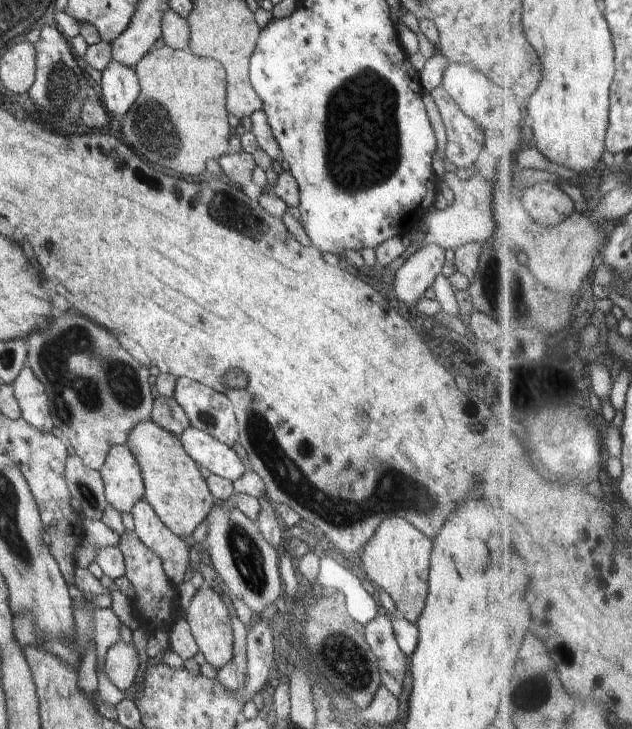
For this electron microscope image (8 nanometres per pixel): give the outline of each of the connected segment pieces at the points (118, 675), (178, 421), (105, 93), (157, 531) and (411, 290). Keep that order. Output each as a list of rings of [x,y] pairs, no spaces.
[[[116,642],[107,650],[105,657],[104,672],[110,678],[110,682],[122,692],[132,689],[140,664],[134,644]]]
[[[159,396],[153,400],[152,412],[150,418],[158,426],[166,429],[168,432],[175,434],[177,437],[190,428],[190,420],[186,416],[186,412],[182,410],[182,406],[174,400],[174,397],[166,398]]]
[[[116,60],[110,61],[102,72],[99,85],[102,92],[102,103],[110,116],[123,117],[130,106],[136,102],[140,92],[140,82],[134,68],[124,66]]]
[[[144,500],[132,508],[134,534],[162,560],[166,576],[175,586],[184,580],[194,551],[188,541],[170,532],[154,509]]]
[[[428,244],[418,248],[395,274],[395,305],[415,306],[424,297],[424,292],[430,288],[442,266],[446,264],[445,250],[438,248],[438,244]]]

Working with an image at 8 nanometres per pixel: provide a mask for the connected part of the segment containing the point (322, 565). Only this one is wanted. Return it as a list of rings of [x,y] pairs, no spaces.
[[[320,552],[316,582],[321,588],[336,588],[344,594],[348,614],[366,626],[380,611],[377,597],[371,596],[356,575],[346,568],[346,560],[336,553]]]

